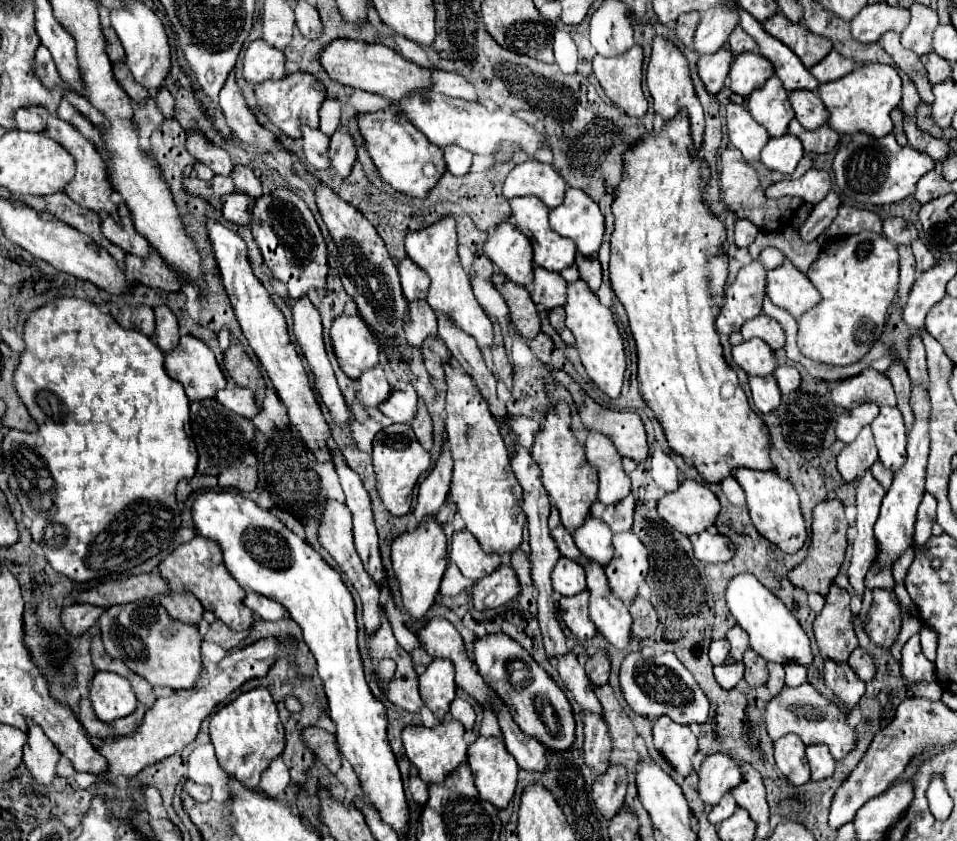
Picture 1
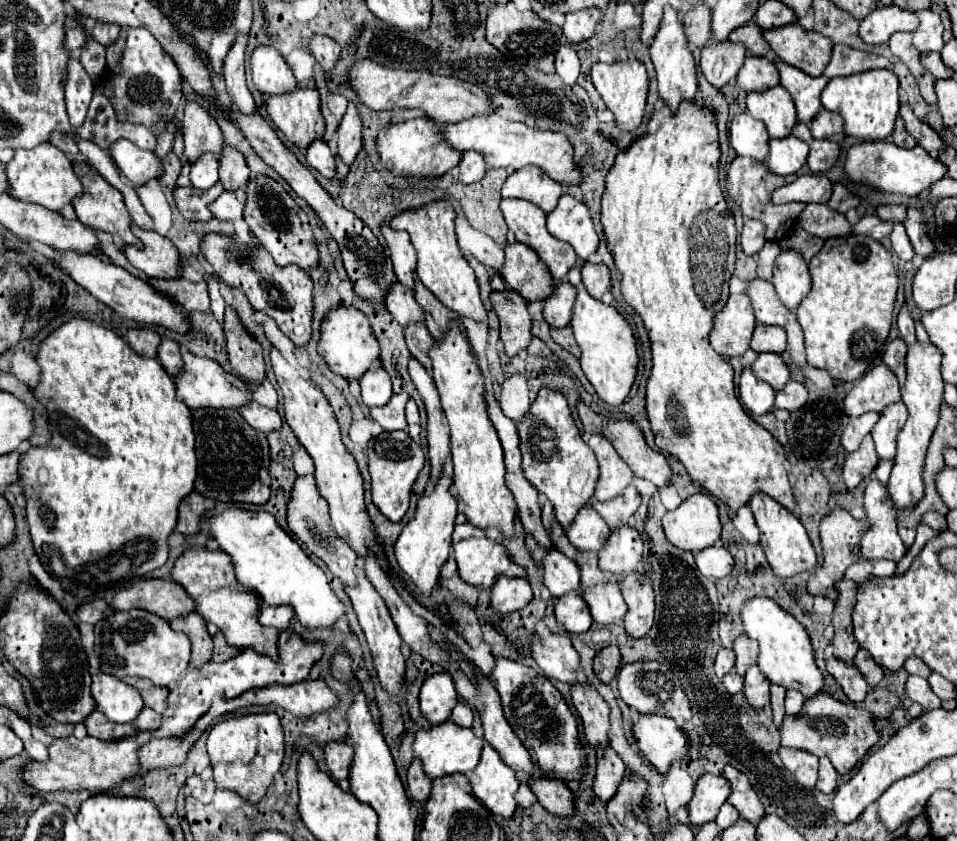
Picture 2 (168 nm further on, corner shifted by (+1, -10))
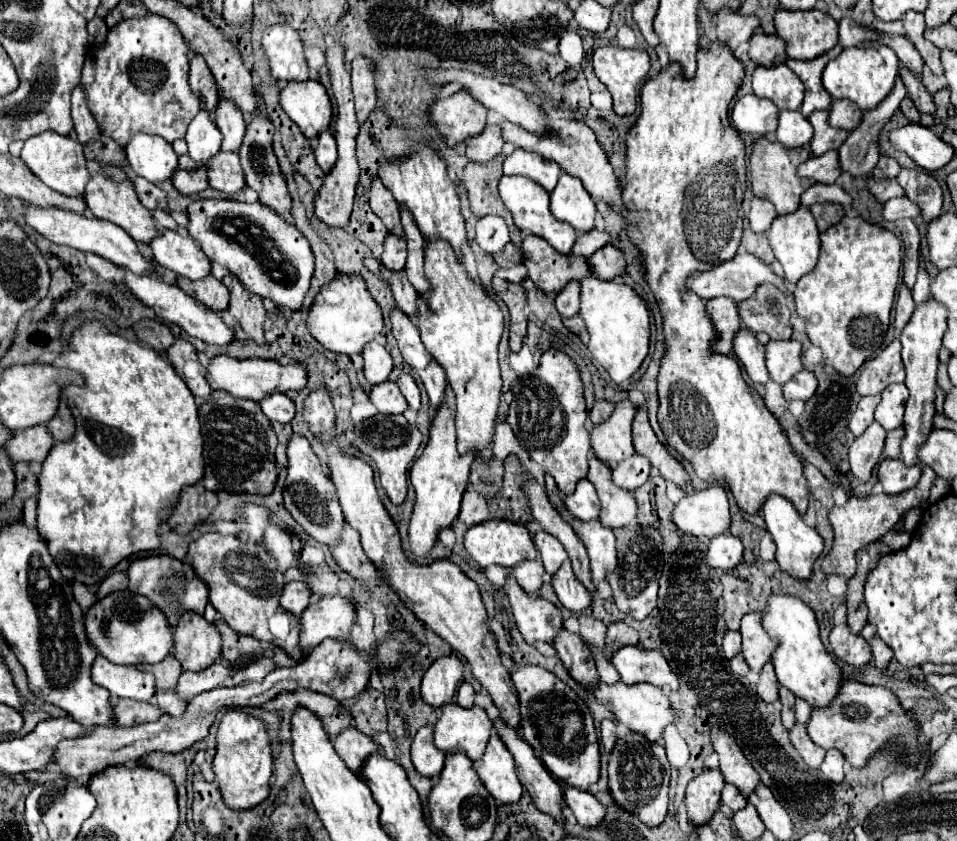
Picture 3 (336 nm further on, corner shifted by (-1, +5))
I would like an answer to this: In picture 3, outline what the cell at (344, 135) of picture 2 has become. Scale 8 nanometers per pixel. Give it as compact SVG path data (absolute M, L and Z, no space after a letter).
M352 60L352 90L360 124L364 124L368 114L376 108L376 86L372 72L376 72L376 64L372 64L372 60Z

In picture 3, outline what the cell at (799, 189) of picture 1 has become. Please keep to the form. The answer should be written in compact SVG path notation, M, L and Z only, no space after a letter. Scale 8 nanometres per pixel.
M830 150L824 156L808 158L806 162L800 164L798 174L808 176L808 178L812 178L816 182L822 182L822 184L834 184L836 178L842 174L840 172L840 162L838 162L838 152Z

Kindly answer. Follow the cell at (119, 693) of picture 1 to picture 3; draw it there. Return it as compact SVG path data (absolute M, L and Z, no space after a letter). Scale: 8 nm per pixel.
M96 656L92 664L92 680L118 698L152 702L156 694L154 676L150 672L140 672L136 666L112 664L104 656Z

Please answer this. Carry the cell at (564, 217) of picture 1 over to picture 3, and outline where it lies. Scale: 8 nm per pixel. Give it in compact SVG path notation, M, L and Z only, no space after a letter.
M560 176L556 188L550 192L550 212L558 220L572 224L578 232L588 232L594 228L594 200L574 176Z

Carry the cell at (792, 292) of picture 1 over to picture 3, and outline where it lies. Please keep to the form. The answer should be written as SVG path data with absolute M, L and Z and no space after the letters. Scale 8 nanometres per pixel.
M800 206L796 212L790 212L790 214L784 214L784 216L778 216L770 230L768 230L768 240L770 240L770 246L774 250L774 256L780 260L784 272L786 272L786 278L790 282L798 282L804 274L808 274L816 262L818 262L818 248L820 248L820 238L818 238L818 228L816 228L816 220L810 212L808 206Z

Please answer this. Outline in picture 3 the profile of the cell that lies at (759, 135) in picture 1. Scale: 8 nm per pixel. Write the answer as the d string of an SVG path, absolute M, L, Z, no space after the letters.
M756 94L742 96L732 108L734 128L742 134L758 134L766 136L776 132L778 126L778 108L766 98L758 98Z

